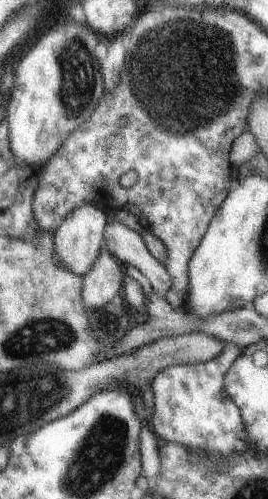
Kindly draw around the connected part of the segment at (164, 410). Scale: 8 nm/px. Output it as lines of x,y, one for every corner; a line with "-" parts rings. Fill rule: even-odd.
234,344
225,346
214,358
207,361
170,365
153,376
150,382
152,391
152,413
148,420
148,427
160,440
166,443
180,443
185,449
194,449
202,453
217,471
225,471
231,463
231,458
246,450
252,449
247,438
245,426
242,422
238,407
224,392
223,376
228,367
241,353
241,349

